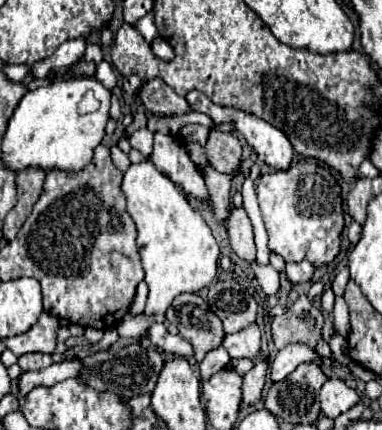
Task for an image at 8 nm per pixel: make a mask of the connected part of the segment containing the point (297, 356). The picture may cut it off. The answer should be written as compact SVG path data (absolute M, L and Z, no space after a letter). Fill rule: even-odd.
M293 344L285 350L279 350L271 364L271 380L281 382L285 380L301 362L313 362L313 364L331 364L331 358L321 358L315 350L309 350L309 346Z

